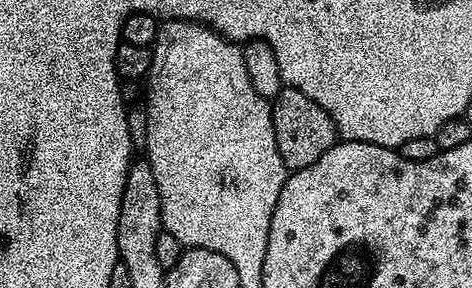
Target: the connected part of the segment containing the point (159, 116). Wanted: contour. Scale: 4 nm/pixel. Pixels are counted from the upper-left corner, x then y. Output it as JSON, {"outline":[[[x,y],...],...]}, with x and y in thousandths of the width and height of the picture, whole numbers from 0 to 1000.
{"outline":[[[350,66],[337,87],[320,174],[303,524],[335,632],[345,802],[369,813],[392,861],[434,861],[494,896],[557,896],[581,715],[589,715],[589,674],[597,674],[614,587],[597,563],[597,535],[589,535],[581,493],[574,358],[538,313],[530,257],[521,257],[515,163],[411,69]]]}

